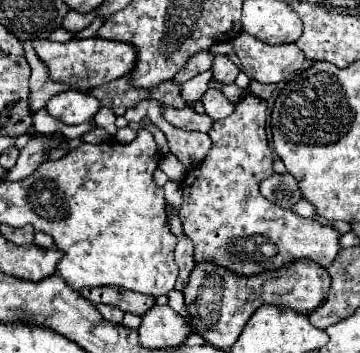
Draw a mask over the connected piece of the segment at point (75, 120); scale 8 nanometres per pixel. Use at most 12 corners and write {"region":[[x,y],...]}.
{"region":[[67,90],[45,110],[63,124],[83,124],[99,112],[99,100]]}

